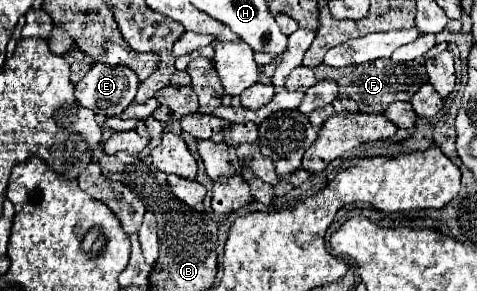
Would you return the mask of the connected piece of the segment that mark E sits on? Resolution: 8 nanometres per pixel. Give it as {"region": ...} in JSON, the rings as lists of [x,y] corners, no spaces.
{"region":[[[94,64],[76,84],[74,96],[100,116],[120,116],[134,100],[138,84],[138,76],[128,66]]]}

